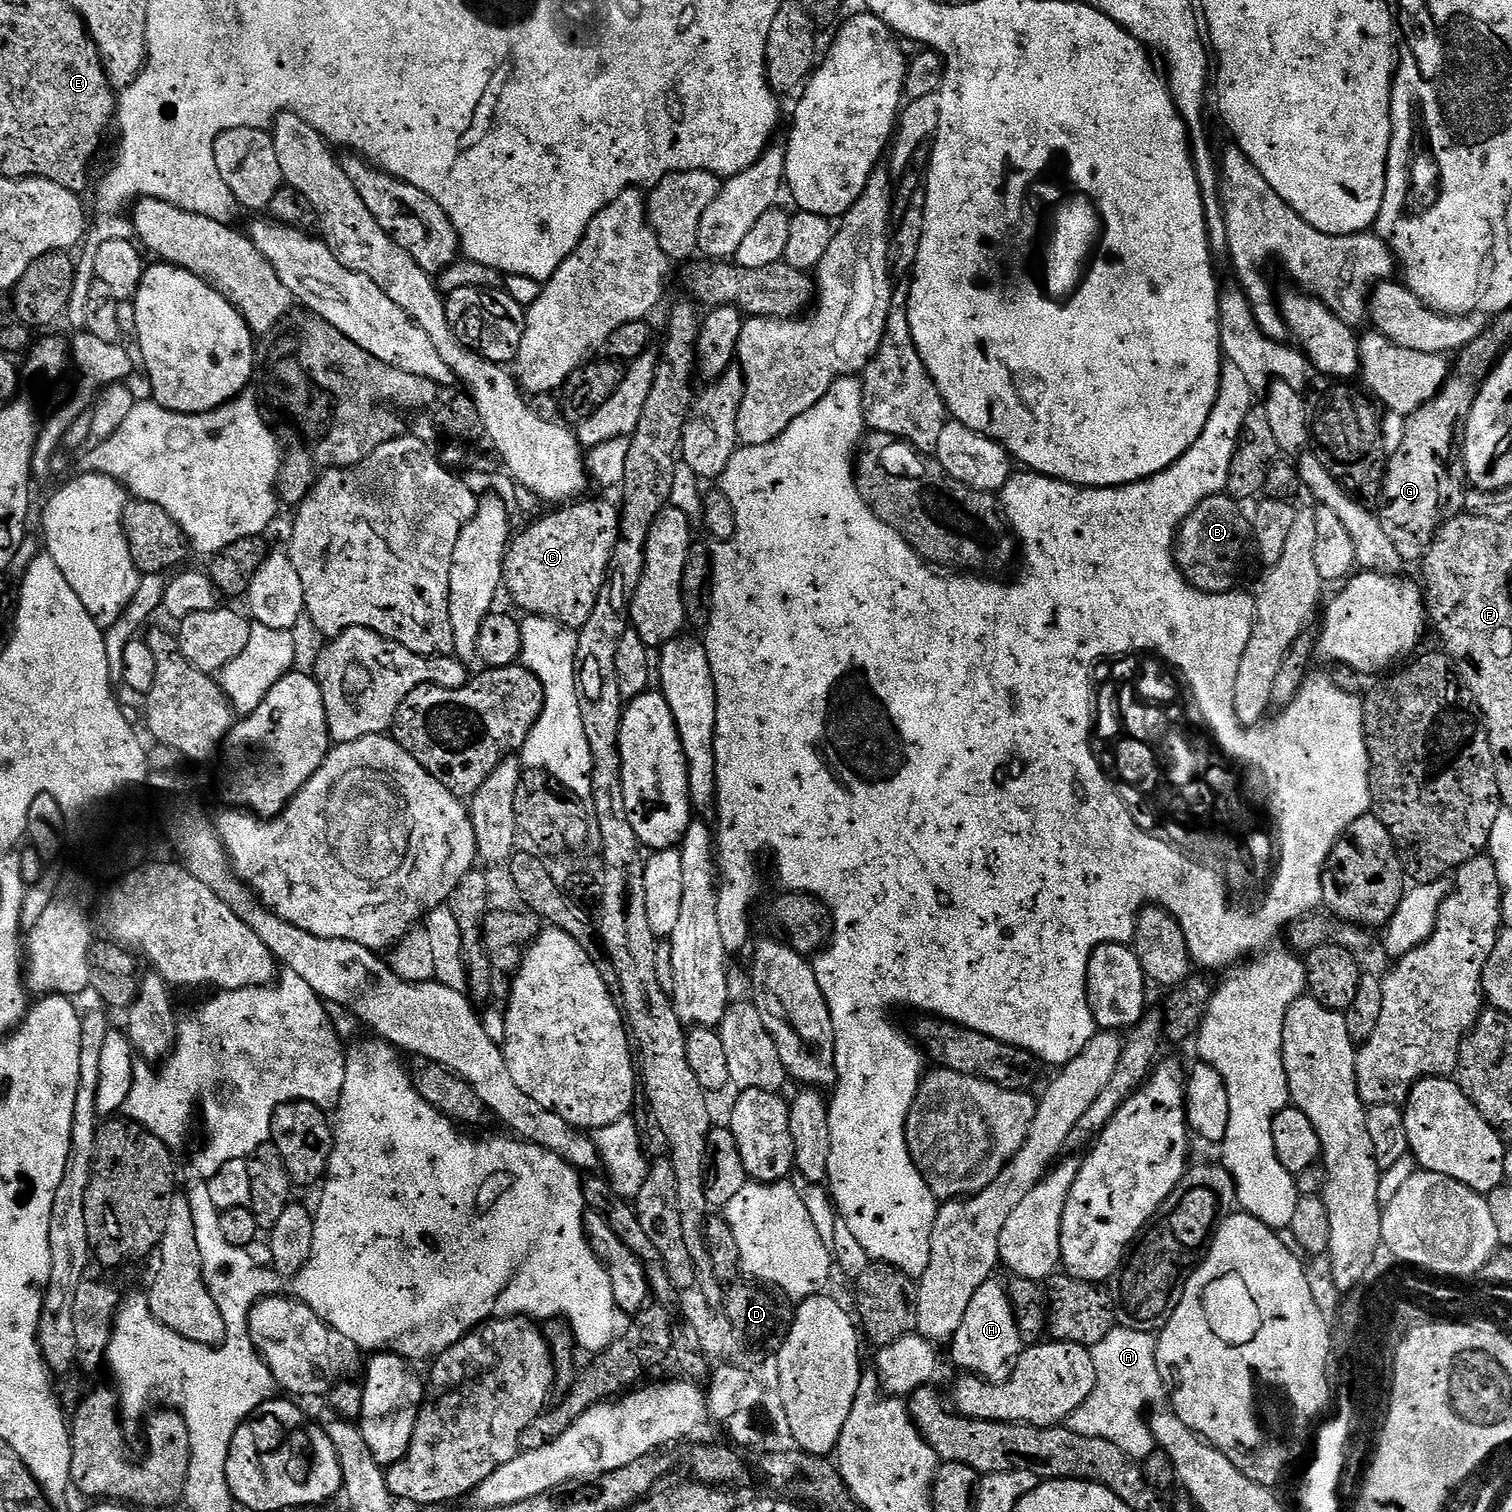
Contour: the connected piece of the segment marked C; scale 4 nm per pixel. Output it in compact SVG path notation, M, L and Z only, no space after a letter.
M587 500L557 507L549 516L534 521L520 537L517 535L509 543L508 552L504 555L502 588L505 593L512 595L512 600L521 608L521 613L544 616L573 630L579 630L586 618L590 618L590 610L594 610L598 590L610 566L610 554L614 550L620 529L620 513L617 505L608 500Z

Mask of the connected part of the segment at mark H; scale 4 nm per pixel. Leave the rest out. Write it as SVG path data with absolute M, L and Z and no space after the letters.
M993 1278L987 1280L982 1286L978 1286L978 1290L974 1294L974 1302L970 1302L970 1310L966 1310L966 1318L962 1318L962 1326L958 1326L958 1330L953 1334L950 1341L952 1360L961 1368L959 1371L964 1374L979 1376L981 1380L993 1384L1000 1384L1003 1380L1011 1378L1020 1353L1026 1347L1016 1325L1016 1315L1012 1312L1012 1304L1008 1300L1008 1289L1003 1283L999 1284L998 1280Z

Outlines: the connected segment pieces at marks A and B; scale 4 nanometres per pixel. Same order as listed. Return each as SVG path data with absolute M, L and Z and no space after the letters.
M1119 1326L1112 1328L1110 1334L1106 1334L1106 1338L1102 1338L1102 1342L1098 1342L1090 1350L1094 1358L1096 1385L1090 1398L1086 1398L1086 1402L1082 1402L1082 1406L1078 1406L1078 1410L1070 1417L1070 1424L1073 1429L1083 1430L1087 1435L1094 1438L1104 1438L1106 1442L1114 1442L1114 1446L1121 1448L1127 1456L1131 1456L1137 1462L1144 1461L1157 1447L1156 1440L1148 1428L1146 1413L1153 1406L1156 1406L1151 1406L1151 1404L1158 1403L1160 1399L1165 1399L1166 1396L1164 1379L1158 1374L1156 1342L1157 1337L1150 1332L1130 1330Z
M1227 494L1211 496L1185 518L1176 534L1176 564L1190 586L1199 592L1220 594L1237 587L1240 559L1244 556L1244 539L1250 536L1250 524L1240 513L1241 505Z

